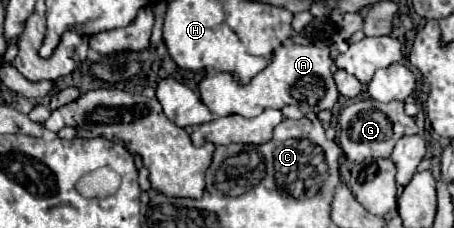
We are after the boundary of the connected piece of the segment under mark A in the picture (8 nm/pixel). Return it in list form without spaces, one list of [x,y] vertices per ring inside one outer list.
[[[286,43],[280,45],[268,63],[266,69],[262,69],[250,83],[242,85],[238,75],[220,71],[220,73],[208,73],[198,83],[198,93],[202,103],[212,111],[214,117],[224,115],[244,115],[244,117],[256,117],[264,109],[282,109],[286,105],[300,107],[302,113],[318,113],[322,109],[332,109],[338,101],[338,89],[332,79],[330,71],[332,59],[328,47],[316,47],[316,45],[296,45]]]

